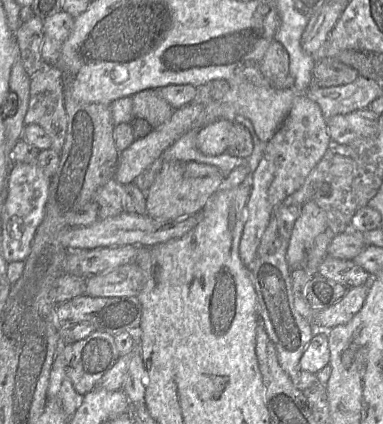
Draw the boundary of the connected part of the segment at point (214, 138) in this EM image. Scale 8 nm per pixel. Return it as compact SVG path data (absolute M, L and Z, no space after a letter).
M227 119L217 120L199 128L196 138L197 147L208 155L217 155L227 151L231 138L233 122Z

